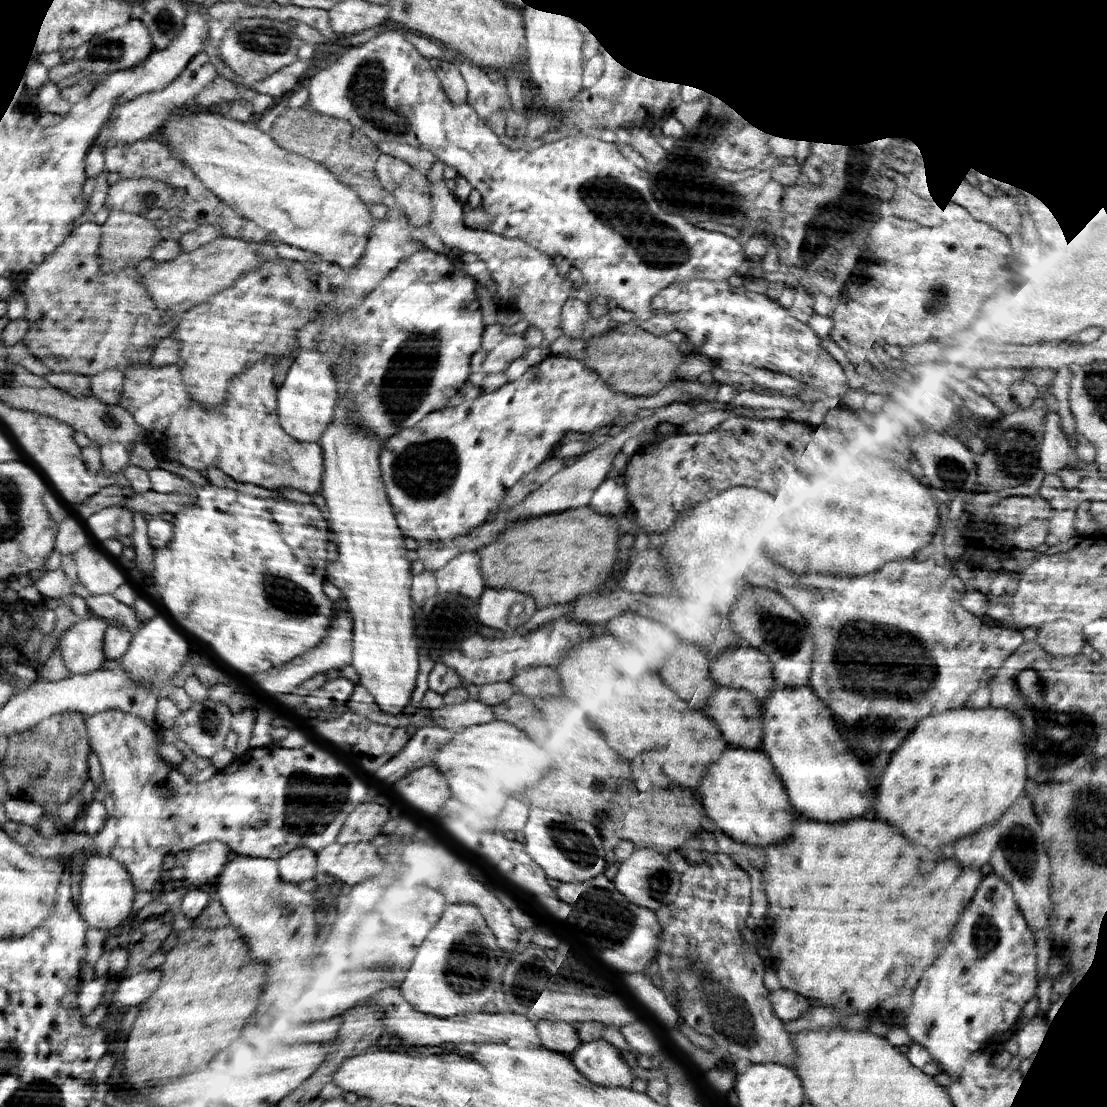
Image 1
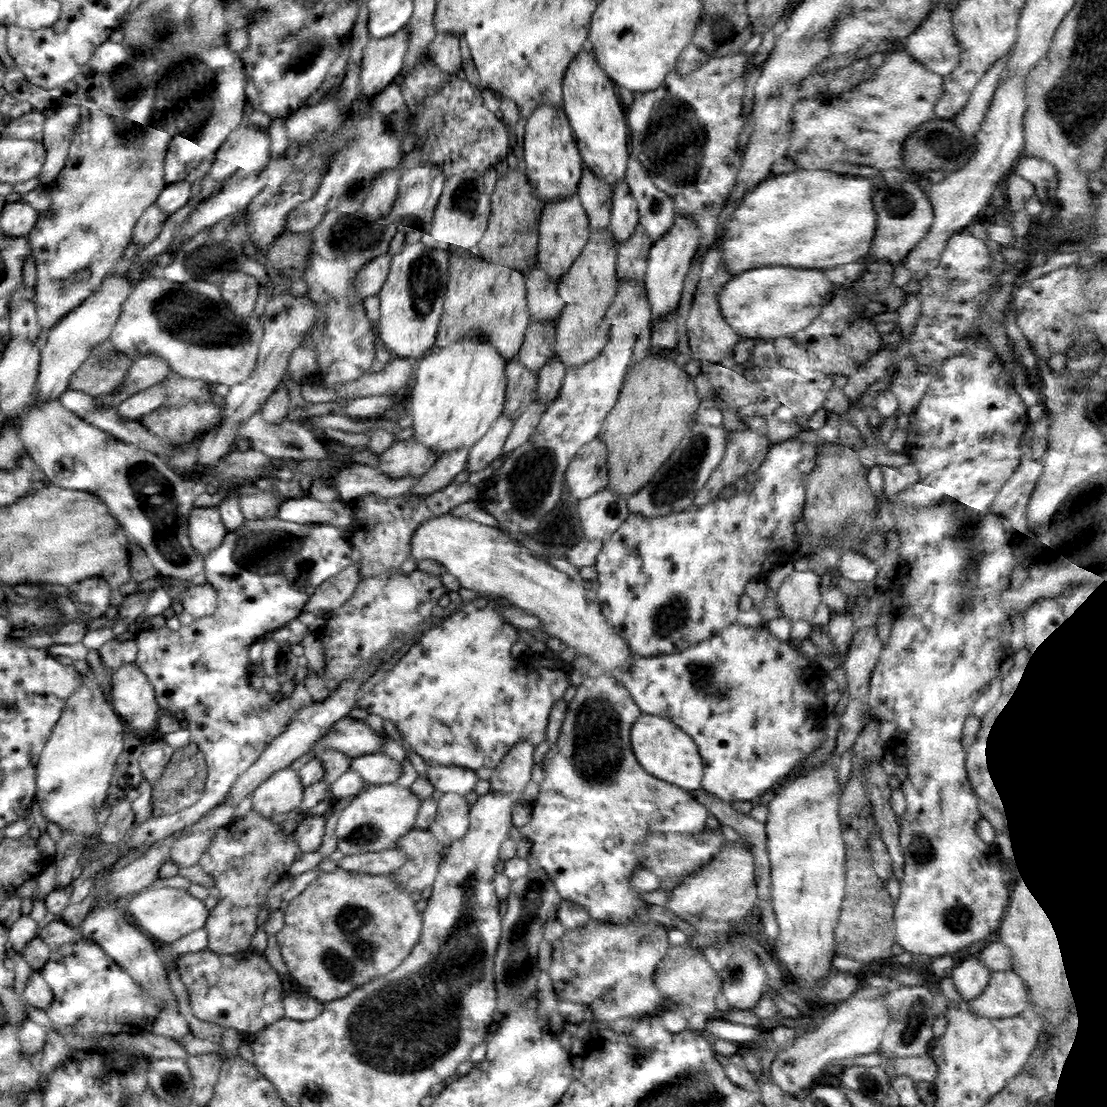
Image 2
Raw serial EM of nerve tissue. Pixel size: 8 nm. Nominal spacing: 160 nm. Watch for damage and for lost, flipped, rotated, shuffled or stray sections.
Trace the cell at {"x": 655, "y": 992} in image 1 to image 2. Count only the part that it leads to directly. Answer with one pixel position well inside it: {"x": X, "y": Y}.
{"x": 380, "y": 200}

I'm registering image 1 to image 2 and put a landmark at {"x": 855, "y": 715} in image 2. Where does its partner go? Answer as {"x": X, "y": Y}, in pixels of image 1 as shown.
{"x": 469, "y": 244}

